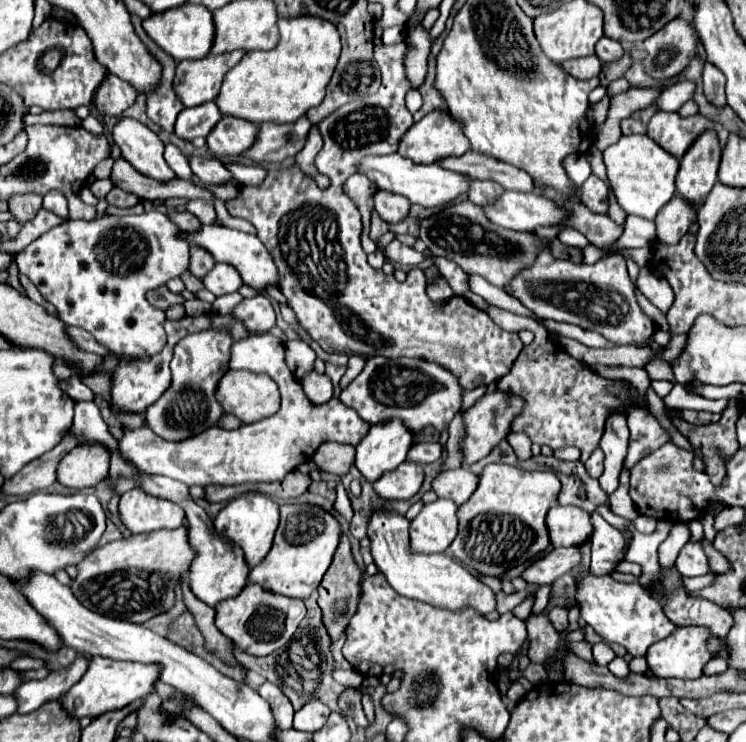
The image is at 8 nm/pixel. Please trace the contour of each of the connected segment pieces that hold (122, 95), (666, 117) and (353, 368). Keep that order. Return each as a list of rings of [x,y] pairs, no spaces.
[[[108,75],[96,93],[96,107],[102,115],[118,117],[124,109],[128,109],[134,103],[136,95],[138,91],[128,81],[116,75]]]
[[[658,111],[648,123],[648,137],[654,139],[662,149],[666,149],[668,153],[680,159],[686,153],[686,149],[692,145],[692,141],[706,129],[716,129],[720,137],[720,145],[726,143],[728,129],[722,127],[722,123],[714,123],[700,113],[682,117],[678,113]]]
[[[350,355],[350,361],[348,361],[348,369],[340,381],[340,387],[346,387],[362,369],[364,369],[364,363],[366,363],[366,357],[362,355]]]

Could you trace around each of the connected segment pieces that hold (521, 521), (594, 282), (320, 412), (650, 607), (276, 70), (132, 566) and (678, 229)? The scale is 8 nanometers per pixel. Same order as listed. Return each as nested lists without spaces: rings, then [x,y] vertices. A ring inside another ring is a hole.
[[[486,465],[476,491],[458,509],[458,535],[450,543],[450,553],[468,569],[502,577],[512,567],[524,565],[548,545],[544,517],[560,493],[560,481],[552,471],[524,471],[512,465]]]
[[[544,249],[536,263],[516,275],[516,281],[512,281],[506,291],[518,297],[542,319],[580,325],[600,333],[614,345],[644,345],[654,333],[654,321],[638,307],[626,271],[626,259],[620,255],[608,255],[594,265],[574,265],[568,261],[556,261]]]
[[[270,333],[252,335],[240,343],[234,343],[230,369],[248,369],[254,373],[270,375],[282,393],[280,409],[266,419],[240,425],[236,431],[226,431],[214,425],[184,441],[166,441],[148,427],[124,429],[124,437],[120,439],[120,453],[132,459],[140,471],[148,471],[150,475],[166,475],[186,483],[188,487],[242,485],[280,481],[300,463],[308,463],[322,443],[336,441],[358,445],[370,431],[370,423],[360,419],[360,415],[356,415],[356,411],[350,407],[344,407],[340,399],[330,399],[322,405],[312,403],[304,395],[300,381],[286,365],[284,343]]]
[[[584,575],[578,581],[576,601],[580,603],[582,619],[606,641],[622,645],[630,655],[646,655],[646,649],[656,641],[656,637],[668,637],[678,629],[668,617],[664,617],[662,607],[640,587],[640,583],[618,583],[612,577],[592,577]]]
[[[296,17],[278,21],[278,45],[270,51],[246,53],[240,63],[226,73],[216,105],[222,115],[246,119],[250,123],[290,123],[300,119],[310,107],[324,99],[324,89],[334,73],[340,55],[340,35],[336,25],[320,17]]]
[[[186,527],[130,535],[122,541],[110,541],[96,547],[86,559],[82,559],[76,565],[78,575],[70,579],[70,589],[84,607],[100,615],[144,623],[172,607],[174,589],[180,577],[188,571],[192,557],[194,551],[186,539]]]
[[[680,195],[672,197],[672,203],[668,203],[668,207],[664,207],[664,211],[660,211],[660,215],[656,217],[656,239],[664,243],[678,243],[680,237],[688,233],[690,225],[696,221],[696,215],[696,205],[688,203]]]

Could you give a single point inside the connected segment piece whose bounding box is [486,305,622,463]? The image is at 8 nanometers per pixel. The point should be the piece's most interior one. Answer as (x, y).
(566, 402)

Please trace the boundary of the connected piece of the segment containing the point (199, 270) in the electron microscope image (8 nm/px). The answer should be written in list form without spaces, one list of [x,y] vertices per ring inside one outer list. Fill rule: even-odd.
[[[192,247],[190,263],[192,263],[190,265],[190,273],[194,273],[196,277],[204,277],[216,265],[214,257],[206,249],[202,249],[202,247]]]

